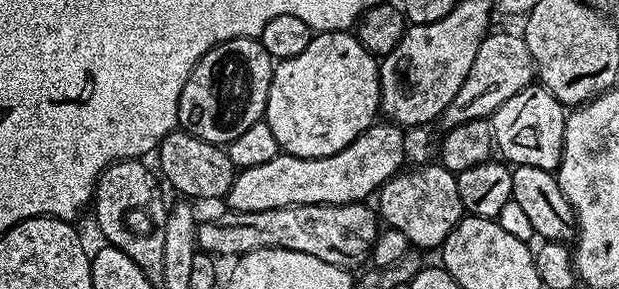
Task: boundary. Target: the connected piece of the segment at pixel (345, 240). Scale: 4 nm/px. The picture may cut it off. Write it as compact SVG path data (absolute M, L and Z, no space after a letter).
M370 203L357 204L290 204L277 210L256 212L232 212L221 218L198 225L196 240L198 251L209 252L216 258L238 258L246 252L262 248L297 250L301 254L313 254L321 262L329 262L338 268L350 269L354 260L366 257L375 246L381 231L381 220Z

